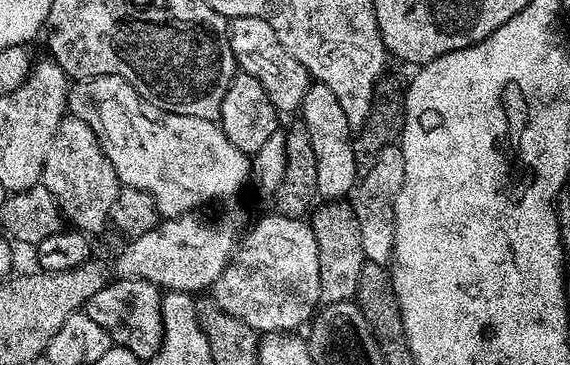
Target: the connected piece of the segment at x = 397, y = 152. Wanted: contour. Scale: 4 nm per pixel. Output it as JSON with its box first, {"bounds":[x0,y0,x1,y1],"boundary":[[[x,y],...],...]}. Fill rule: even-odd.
{"bounds":[350,144,405,266],"boundary":[[[399,144],[387,146],[377,156],[377,164],[358,179],[350,199],[357,212],[357,224],[361,224],[361,248],[366,261],[387,266],[395,252],[395,198],[401,192],[405,180],[405,156]]]}

